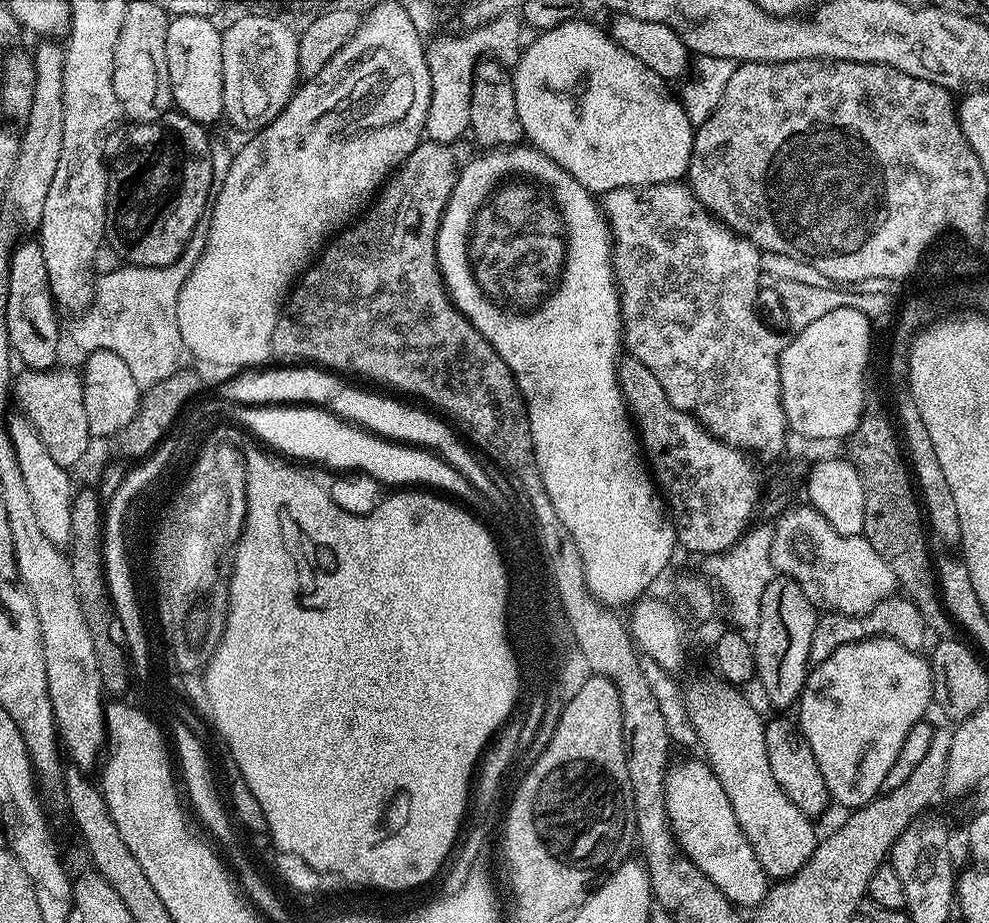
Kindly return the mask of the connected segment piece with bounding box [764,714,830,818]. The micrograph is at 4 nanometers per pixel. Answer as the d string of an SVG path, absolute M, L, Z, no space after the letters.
M776 714L764 725L766 730L766 758L770 758L770 771L782 786L786 798L802 810L810 818L817 818L830 805L826 778L822 778L822 770L818 770L818 762L814 758L814 750L810 750L810 742L802 734L799 723L788 714Z

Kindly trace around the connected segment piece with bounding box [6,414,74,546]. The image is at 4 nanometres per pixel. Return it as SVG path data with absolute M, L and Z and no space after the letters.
M22 414L9 415L6 427L10 442L14 446L14 454L18 458L18 467L22 470L22 479L26 482L26 490L30 490L30 498L34 501L34 514L38 518L42 534L50 538L50 542L64 546L72 539L72 498L74 487L68 481L69 473L54 458L50 458L50 450L42 442L38 430Z

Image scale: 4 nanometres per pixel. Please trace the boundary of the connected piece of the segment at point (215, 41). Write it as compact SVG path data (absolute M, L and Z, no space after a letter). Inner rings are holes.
M174 16L166 30L166 66L170 70L173 105L205 126L224 116L221 29L212 23L206 16Z

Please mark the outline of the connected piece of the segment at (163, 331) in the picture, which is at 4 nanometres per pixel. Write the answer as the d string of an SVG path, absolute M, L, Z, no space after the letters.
M202 222L188 239L183 254L170 266L161 268L133 264L121 266L119 254L110 246L102 246L96 255L94 268L97 273L108 273L95 281L94 299L83 314L75 317L76 325L72 328L72 336L81 353L96 352L101 348L118 354L118 358L130 366L130 374L134 374L136 383L144 390L181 371L183 364L180 363L186 357L186 349L178 330L176 303L192 267L204 253L207 241L208 226Z

